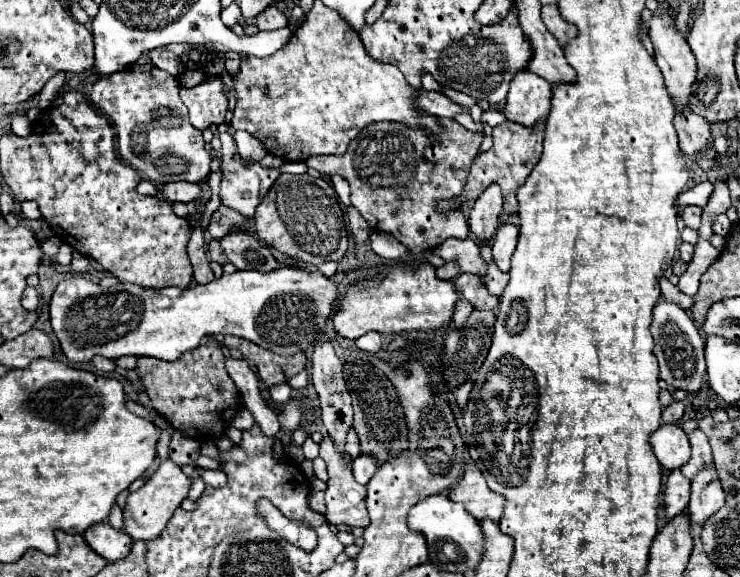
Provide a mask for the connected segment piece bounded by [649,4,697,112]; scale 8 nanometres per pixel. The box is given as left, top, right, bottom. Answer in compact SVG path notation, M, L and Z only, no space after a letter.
M659 6L657 12L653 14L651 18L651 24L649 24L649 38L653 42L653 48L655 48L655 62L665 78L665 88L667 92L671 94L673 102L675 102L675 108L679 112L685 112L689 108L689 94L691 94L691 84L695 82L695 56L691 54L689 46L687 46L687 40L685 36L681 36L677 30L675 30L675 20L667 14L667 6Z

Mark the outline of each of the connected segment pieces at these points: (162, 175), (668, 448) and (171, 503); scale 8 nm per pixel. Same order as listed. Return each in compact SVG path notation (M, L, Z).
M133 64L127 70L103 76L93 84L89 96L93 108L109 118L121 158L153 184L187 180L199 184L209 176L211 154L203 148L203 136L195 130L187 116L187 106L179 98L175 78L147 64Z
M663 424L651 434L651 446L665 470L675 470L689 462L691 446L689 438L677 424Z
M167 460L163 462L157 472L153 472L149 476L149 480L145 480L145 484L137 490L131 492L123 510L123 518L125 518L125 532L133 538L133 540L153 540L159 538L159 534L165 530L169 518L173 516L173 512L179 508L179 504L185 500L189 486L191 486L191 478L183 474L183 470Z

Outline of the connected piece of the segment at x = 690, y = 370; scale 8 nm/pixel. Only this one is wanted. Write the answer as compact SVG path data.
M659 300L653 308L651 334L655 340L655 356L659 360L659 378L663 378L669 386L673 386L677 390L697 392L701 388L701 384L707 382L705 358L703 358L705 340L699 334L699 328L693 324L691 316L677 304Z

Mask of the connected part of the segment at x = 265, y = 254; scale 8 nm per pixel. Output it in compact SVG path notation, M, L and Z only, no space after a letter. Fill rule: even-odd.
M231 230L223 238L217 240L229 262L237 270L275 270L279 262L271 256L269 248L259 242L253 232L247 230Z

